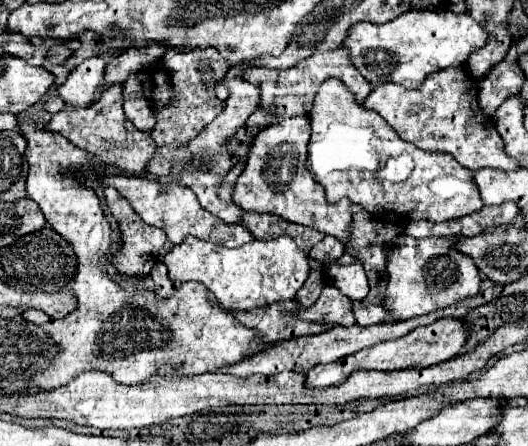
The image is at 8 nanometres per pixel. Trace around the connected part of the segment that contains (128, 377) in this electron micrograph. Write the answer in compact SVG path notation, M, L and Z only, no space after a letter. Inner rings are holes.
M31 119L19 121L19 133L23 133L23 137L27 139L27 151L25 151L27 161L29 161L27 195L35 203L39 203L47 223L73 245L77 259L79 259L77 275L73 279L73 293L75 293L75 299L79 299L75 313L69 313L63 319L53 319L39 309L29 309L23 313L23 317L27 321L41 325L53 337L53 341L59 343L59 347L61 347L53 365L41 373L37 373L31 379L33 389L61 387L67 381L75 379L79 373L91 371L91 369L111 373L117 383L133 383L133 381L139 383L141 379L143 381L149 379L155 371L159 371L163 367L171 367L171 365L179 367L179 369L183 367L189 375L197 375L197 373L205 373L205 371L217 371L223 365L235 365L235 363L243 361L243 357L251 357L251 353L261 353L263 349L269 349L273 345L273 343L263 341L261 333L255 333L255 329L247 329L243 323L239 323L219 303L213 303L209 299L209 289L205 289L205 285L187 281L179 289L175 289L171 297L161 299L151 289L123 287L117 281L113 281L113 277L109 273L105 273L105 269L103 269L107 263L111 243L113 243L111 225L101 209L101 203L99 203L99 197L95 195L95 191L85 187L77 179L77 177L81 177L83 165L87 165L87 161L91 161L91 153L71 145L63 135L51 133L49 129L45 129L45 125L39 127ZM59 161L73 161L75 165L65 169L65 167L59 167Z

